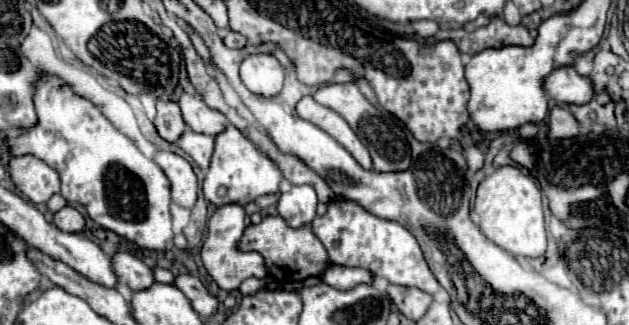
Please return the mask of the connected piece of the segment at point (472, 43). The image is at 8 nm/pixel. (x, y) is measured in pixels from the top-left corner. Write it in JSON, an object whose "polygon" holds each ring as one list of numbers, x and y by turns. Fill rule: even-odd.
{"polygon":[[493,17,489,21,489,25,479,27,475,31,465,31,461,29,445,29,439,31,435,35,435,39,449,39,453,41,461,53,469,53,475,55,483,49,491,49,491,47,505,47,505,45,521,45,521,47,529,47,533,45,533,39,529,35,529,31,523,25,507,25,501,17]]}

